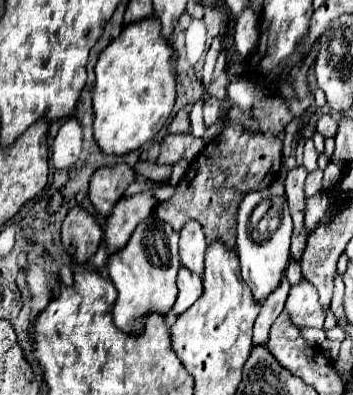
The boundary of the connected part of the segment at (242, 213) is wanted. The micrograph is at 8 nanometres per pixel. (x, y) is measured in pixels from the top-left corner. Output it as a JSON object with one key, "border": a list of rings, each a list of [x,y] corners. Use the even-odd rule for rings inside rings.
{"border":[[[273,182],[267,190],[257,190],[257,192],[251,192],[251,194],[245,194],[243,196],[243,202],[239,202],[239,214],[237,214],[237,246],[235,246],[235,252],[239,256],[239,262],[241,262],[241,278],[247,282],[247,286],[251,288],[253,292],[253,298],[255,302],[263,302],[281,282],[283,278],[283,270],[285,266],[289,264],[289,244],[291,244],[291,232],[293,232],[293,220],[289,216],[289,210],[287,210],[287,204],[283,200],[281,204],[281,222],[277,226],[277,230],[265,240],[265,242],[255,242],[251,238],[251,228],[249,228],[249,216],[253,212],[253,208],[265,200],[265,198],[285,198],[285,190],[283,190],[283,184],[281,182]]]}

